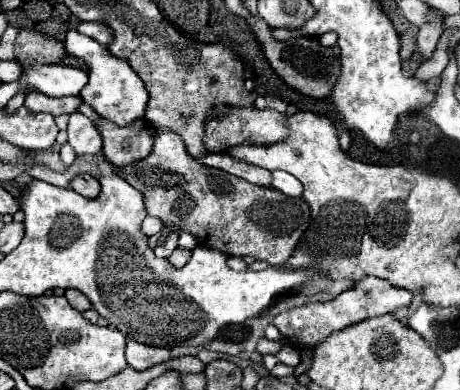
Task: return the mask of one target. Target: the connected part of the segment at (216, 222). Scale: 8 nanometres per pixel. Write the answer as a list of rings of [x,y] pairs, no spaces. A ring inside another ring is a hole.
[[[156,129],[154,149],[146,159],[132,163],[130,167],[118,169],[118,173],[126,181],[130,181],[132,187],[144,193],[148,215],[158,217],[164,223],[178,227],[180,231],[192,233],[200,245],[210,243],[208,249],[218,249],[224,255],[234,255],[234,257],[250,255],[270,265],[282,265],[292,257],[298,241],[302,239],[302,235],[310,225],[310,207],[302,197],[286,197],[276,189],[248,183],[246,179],[230,175],[222,169],[202,167],[198,161],[194,161],[194,157],[188,155],[182,137],[168,129]]]

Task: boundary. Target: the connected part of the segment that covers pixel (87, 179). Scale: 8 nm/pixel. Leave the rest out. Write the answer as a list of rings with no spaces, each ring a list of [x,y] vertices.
[[[86,173],[76,175],[76,177],[70,181],[70,187],[72,187],[76,193],[80,193],[80,195],[84,195],[84,197],[88,197],[88,199],[98,197],[98,193],[100,193],[100,183],[98,183],[98,179],[92,177],[92,175],[86,175]]]

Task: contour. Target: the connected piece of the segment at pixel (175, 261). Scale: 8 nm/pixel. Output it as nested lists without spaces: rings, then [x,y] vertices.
[[[178,247],[178,249],[168,257],[168,261],[170,261],[170,265],[174,265],[174,267],[184,267],[184,265],[188,263],[190,255],[192,255],[192,251]]]

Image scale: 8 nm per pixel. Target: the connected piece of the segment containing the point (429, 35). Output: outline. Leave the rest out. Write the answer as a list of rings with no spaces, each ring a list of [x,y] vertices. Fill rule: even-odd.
[[[434,25],[422,27],[418,31],[418,51],[420,51],[420,55],[422,55],[424,61],[428,61],[432,57],[440,35],[442,35],[442,31],[438,31],[438,27],[434,27]]]

